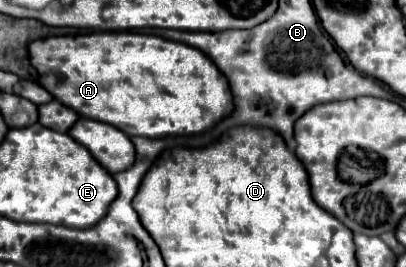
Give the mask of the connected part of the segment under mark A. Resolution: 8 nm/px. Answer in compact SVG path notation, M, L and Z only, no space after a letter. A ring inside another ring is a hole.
M93 31L66 37L46 37L28 45L30 63L38 71L38 83L62 105L74 109L80 117L110 123L128 137L164 137L190 135L216 125L230 111L230 89L222 73L202 55L186 45L138 31Z

